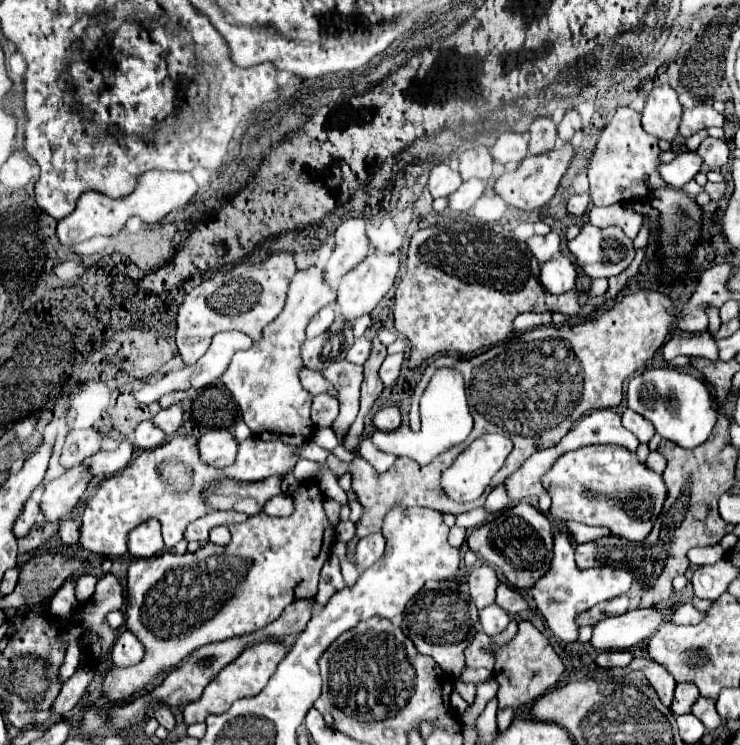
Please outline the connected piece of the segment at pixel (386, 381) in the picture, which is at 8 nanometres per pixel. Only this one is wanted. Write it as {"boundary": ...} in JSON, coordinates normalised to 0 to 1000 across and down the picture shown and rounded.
{"boundary":[[[546,475],[522,478],[522,483],[519,483],[514,493],[514,507],[516,507],[519,518],[527,518],[538,507],[543,486],[546,486]]]}

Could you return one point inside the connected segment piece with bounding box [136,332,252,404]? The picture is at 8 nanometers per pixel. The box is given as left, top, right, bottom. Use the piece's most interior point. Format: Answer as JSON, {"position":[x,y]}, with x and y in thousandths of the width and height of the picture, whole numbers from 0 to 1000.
{"position":[288,489]}

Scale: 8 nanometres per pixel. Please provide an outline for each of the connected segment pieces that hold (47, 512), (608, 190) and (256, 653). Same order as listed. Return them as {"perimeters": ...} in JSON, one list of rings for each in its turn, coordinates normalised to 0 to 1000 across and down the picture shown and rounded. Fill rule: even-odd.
{"perimeters":[[[[105,623],[81,642],[65,647],[54,674],[54,687],[59,690],[62,701],[78,701],[92,693],[114,663],[122,642],[124,639],[114,628],[114,623]]],[[[835,145],[827,164],[814,177],[808,201],[797,217],[795,242],[800,271],[805,277],[824,277],[832,271],[868,268],[878,260],[878,255],[900,250],[895,239],[889,239],[889,207],[889,188],[870,177],[870,172],[865,169],[865,153],[851,145]],[[824,169],[832,169],[830,180],[824,180]]],[[[351,862],[351,864],[332,870],[316,889],[311,889],[305,897],[300,897],[286,910],[286,915],[278,921],[278,926],[273,929],[273,934],[268,940],[249,948],[249,969],[251,972],[276,969],[278,961],[284,961],[284,958],[303,958],[319,940],[351,932],[351,926],[365,913],[365,905],[373,899],[376,889],[385,881],[386,867],[381,862]]]]}

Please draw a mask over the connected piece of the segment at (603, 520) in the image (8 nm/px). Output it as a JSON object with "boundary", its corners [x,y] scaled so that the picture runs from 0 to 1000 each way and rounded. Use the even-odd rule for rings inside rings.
{"boundary":[[[800,596],[759,609],[749,626],[730,642],[732,652],[746,668],[746,693],[768,701],[786,701],[792,706],[819,706],[830,719],[865,728],[870,725],[900,671],[903,655],[895,636],[878,631],[862,617],[859,607],[843,599]]]}

